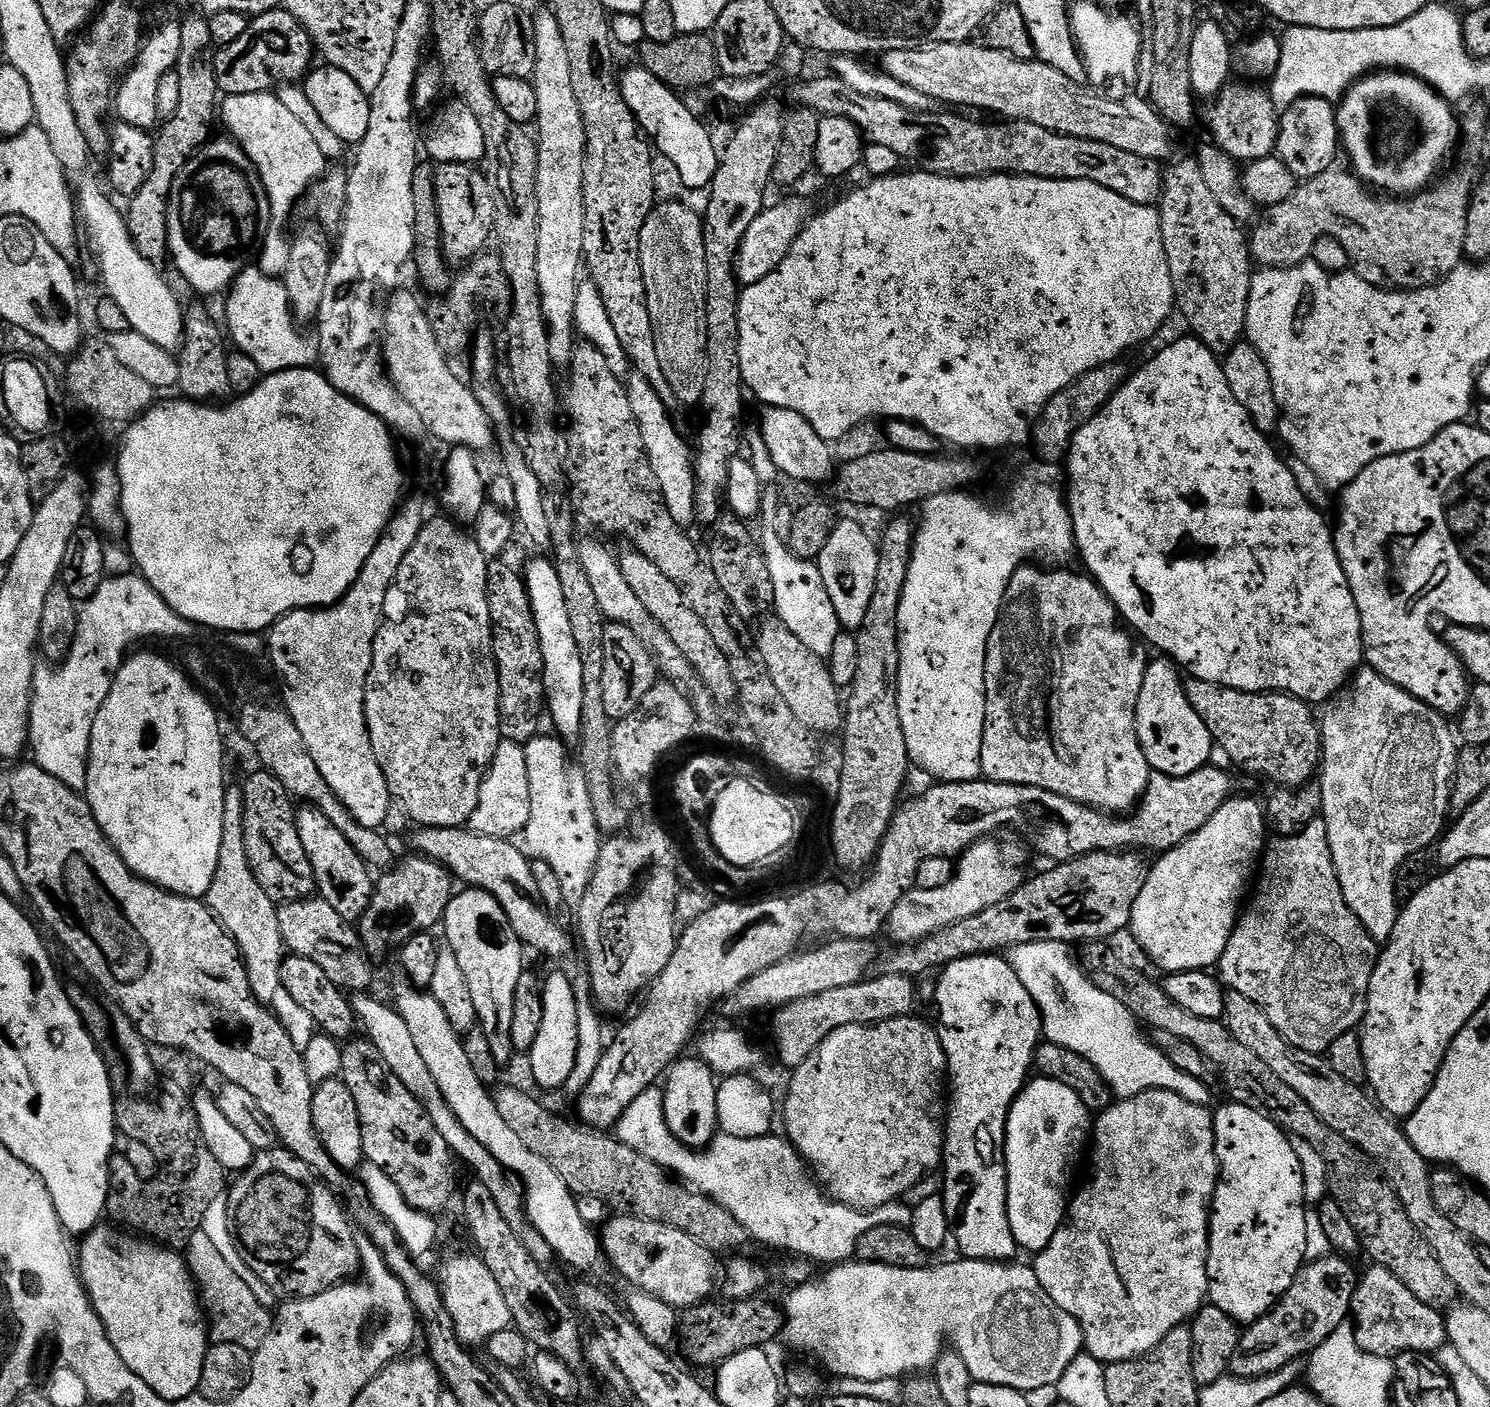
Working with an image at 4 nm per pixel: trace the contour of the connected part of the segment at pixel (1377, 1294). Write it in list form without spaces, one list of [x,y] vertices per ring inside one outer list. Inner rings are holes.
[[[1372,1266],[1368,1273],[1359,1277],[1356,1293],[1352,1299],[1351,1319],[1356,1329],[1356,1341],[1362,1350],[1366,1350],[1372,1356],[1387,1356],[1395,1358],[1404,1352],[1418,1352],[1421,1354],[1436,1354],[1448,1344],[1448,1326],[1445,1317],[1439,1311],[1426,1302],[1414,1298],[1410,1290],[1390,1270],[1379,1266]]]

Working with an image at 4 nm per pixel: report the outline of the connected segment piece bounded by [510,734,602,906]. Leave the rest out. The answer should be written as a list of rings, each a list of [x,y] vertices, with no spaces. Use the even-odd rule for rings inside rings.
[[[538,734],[524,745],[526,770],[530,770],[530,822],[510,839],[530,862],[541,860],[551,866],[562,885],[565,905],[579,906],[600,857],[602,833],[594,818],[584,769],[568,761],[563,743],[567,744],[559,735]]]

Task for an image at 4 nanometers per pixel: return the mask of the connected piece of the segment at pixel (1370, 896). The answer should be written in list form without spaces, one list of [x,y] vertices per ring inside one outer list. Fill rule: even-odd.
[[[1367,666],[1361,667],[1359,671],[1355,673],[1354,679],[1351,681],[1350,686],[1345,687],[1343,691],[1333,696],[1331,700],[1327,701],[1327,703],[1323,705],[1322,711],[1324,711],[1324,720],[1322,716],[1322,719],[1319,721],[1320,738],[1322,741],[1322,767],[1318,772],[1318,780],[1320,776],[1318,787],[1320,789],[1320,793],[1322,794],[1322,818],[1326,822],[1326,834],[1328,835],[1328,841],[1330,842],[1330,854],[1332,855],[1332,861],[1334,862],[1334,870],[1338,874],[1338,882],[1342,886],[1342,894],[1346,898],[1346,902],[1350,906],[1350,910],[1354,910],[1354,914],[1362,922],[1362,926],[1366,926],[1366,930],[1375,938],[1376,941],[1387,942],[1394,934],[1396,920],[1400,917],[1401,905],[1399,903],[1396,904],[1396,900],[1398,901],[1398,893],[1396,890],[1397,872],[1399,872],[1403,864],[1409,863],[1410,858],[1415,857],[1412,856],[1415,854],[1415,852],[1420,852],[1423,850],[1423,848],[1430,847],[1432,843],[1433,847],[1433,845],[1435,845],[1437,841],[1441,839],[1442,833],[1445,831],[1446,823],[1444,824],[1444,819],[1446,819],[1448,816],[1448,808],[1450,812],[1450,805],[1452,804],[1452,782],[1458,767],[1458,747],[1456,748],[1456,740],[1458,744],[1458,736],[1454,731],[1453,725],[1452,728],[1450,725],[1448,725],[1451,723],[1449,723],[1441,712],[1435,712],[1430,706],[1426,706],[1426,702],[1422,702],[1418,698],[1414,698],[1414,694],[1406,694],[1406,690],[1402,690],[1398,686],[1394,686],[1394,682],[1390,682],[1387,680],[1387,678],[1385,678],[1385,676],[1378,674],[1373,668]]]

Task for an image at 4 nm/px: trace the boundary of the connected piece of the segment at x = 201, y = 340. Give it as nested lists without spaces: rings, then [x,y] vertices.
[[[192,304],[184,308],[184,342],[178,349],[180,362],[178,392],[185,400],[224,402],[233,395],[230,378],[226,371],[230,348],[226,343],[225,333],[220,324],[219,326],[216,325],[215,318],[202,305]]]

